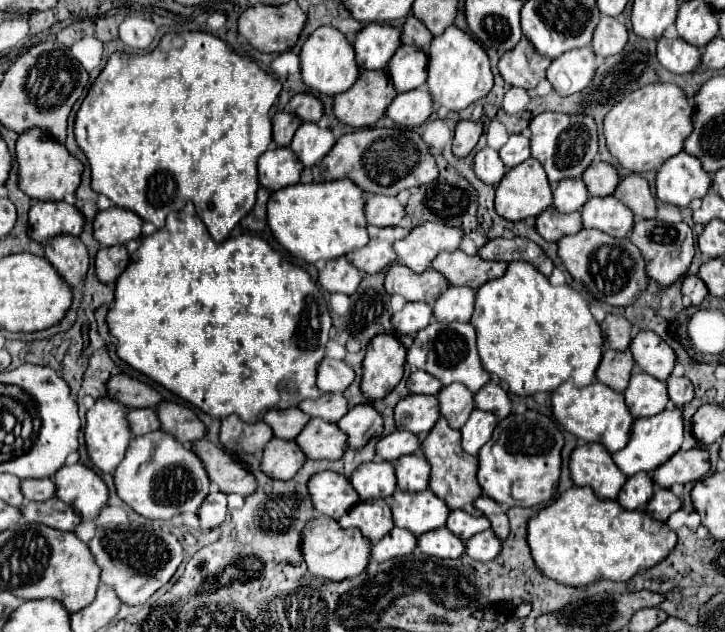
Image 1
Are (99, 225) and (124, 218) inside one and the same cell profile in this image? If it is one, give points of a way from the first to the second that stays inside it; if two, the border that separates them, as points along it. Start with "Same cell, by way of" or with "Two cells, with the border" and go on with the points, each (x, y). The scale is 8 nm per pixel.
Same cell, by way of (111, 217)

